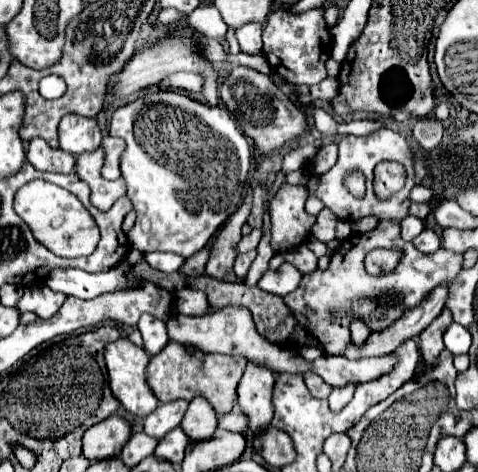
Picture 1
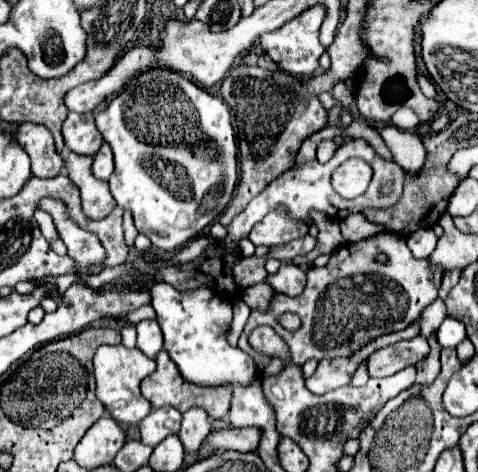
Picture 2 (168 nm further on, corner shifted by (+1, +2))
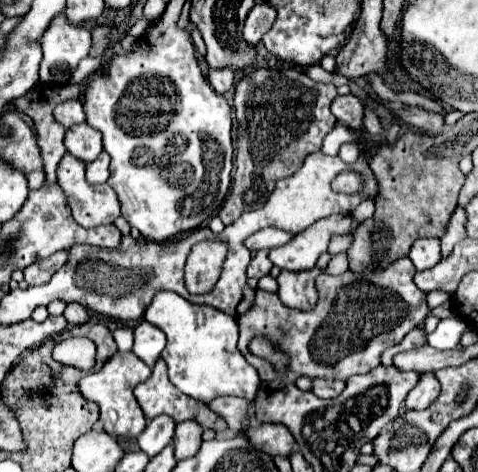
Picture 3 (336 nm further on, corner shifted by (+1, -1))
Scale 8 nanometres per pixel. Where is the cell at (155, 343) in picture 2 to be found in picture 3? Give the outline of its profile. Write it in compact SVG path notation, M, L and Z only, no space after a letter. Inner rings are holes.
M145 319L135 327L135 343L133 343L133 353L143 359L149 367L155 365L155 361L159 359L159 353L165 347L165 333L147 323Z

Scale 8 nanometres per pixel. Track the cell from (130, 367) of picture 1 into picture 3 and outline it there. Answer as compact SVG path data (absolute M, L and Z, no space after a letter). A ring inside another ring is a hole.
M129 351L129 353L113 355L103 365L101 371L93 371L93 373L85 375L83 379L79 379L79 393L85 399L99 405L99 419L103 421L105 433L109 433L113 437L131 439L131 437L137 437L145 429L147 421L145 421L145 415L133 395L133 389L135 389L135 385L149 379L149 375L151 375L151 369L137 355L133 355Z

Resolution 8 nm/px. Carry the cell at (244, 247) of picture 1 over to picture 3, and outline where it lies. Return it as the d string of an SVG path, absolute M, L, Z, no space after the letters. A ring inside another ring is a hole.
M351 235L349 237L337 237L337 239L333 239L333 243L329 243L329 253L331 255L337 255L337 253L343 253L343 251L347 251L351 247Z

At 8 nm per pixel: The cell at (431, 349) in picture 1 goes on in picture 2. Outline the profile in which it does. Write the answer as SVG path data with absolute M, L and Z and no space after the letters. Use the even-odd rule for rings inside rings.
M431 334L429 336L429 354L417 362L417 384L431 384L437 376L439 376L439 352L441 352L441 346L437 342L437 336Z

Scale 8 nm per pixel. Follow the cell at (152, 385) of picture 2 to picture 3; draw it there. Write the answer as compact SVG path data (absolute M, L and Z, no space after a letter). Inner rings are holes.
M159 359L159 361L155 363L151 377L149 377L145 383L141 383L141 385L135 387L135 397L137 397L137 401L139 401L139 405L141 405L141 409L143 409L143 413L145 413L147 419L153 419L153 417L157 417L157 415L169 415L175 423L193 419L193 421L197 421L201 427L213 429L213 431L217 431L217 433L227 429L227 425L223 423L223 419L217 417L213 411L209 411L209 407L207 407L205 403L183 395L183 393L169 381L169 377L167 377L167 367L165 367L165 361L163 361L163 359Z

